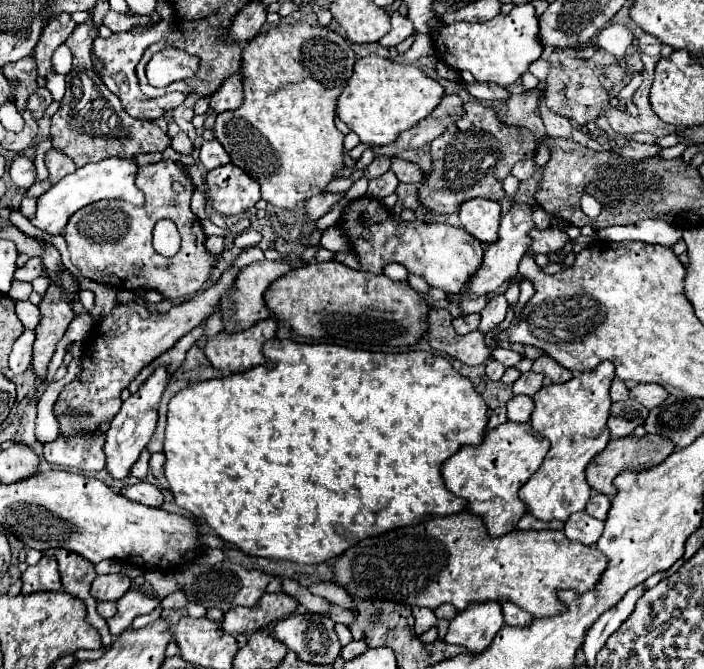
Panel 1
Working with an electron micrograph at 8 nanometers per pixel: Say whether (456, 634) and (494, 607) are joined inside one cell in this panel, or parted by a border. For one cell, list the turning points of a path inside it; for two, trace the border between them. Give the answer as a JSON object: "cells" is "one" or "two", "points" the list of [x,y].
{"cells":"one","points":[[488,622]]}

